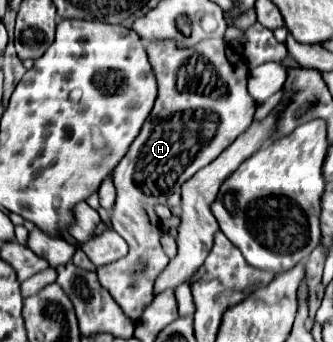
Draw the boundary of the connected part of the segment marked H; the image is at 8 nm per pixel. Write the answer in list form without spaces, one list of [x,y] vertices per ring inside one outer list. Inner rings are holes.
[[[206,39],[192,49],[178,49],[172,41],[154,41],[146,47],[146,53],[156,75],[158,97],[140,135],[132,141],[128,155],[124,155],[124,159],[116,165],[116,171],[110,175],[118,193],[112,209],[112,227],[126,239],[130,251],[126,257],[96,269],[100,285],[112,295],[112,299],[116,299],[124,315],[132,321],[138,321],[144,307],[148,307],[154,299],[154,281],[170,261],[160,245],[160,219],[154,213],[154,205],[162,203],[170,191],[176,191],[186,179],[190,179],[190,175],[214,161],[240,133],[246,131],[256,111],[256,101],[246,89],[248,65],[242,55],[228,47],[226,41]]]

